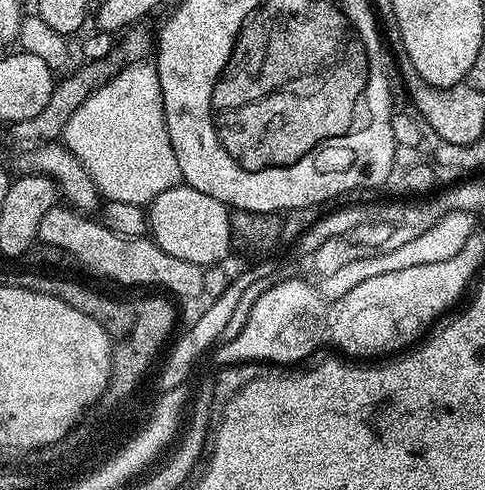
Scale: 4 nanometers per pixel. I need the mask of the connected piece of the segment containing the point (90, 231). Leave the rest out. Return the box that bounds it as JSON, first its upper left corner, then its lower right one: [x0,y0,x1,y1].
[37,205,205,301]

